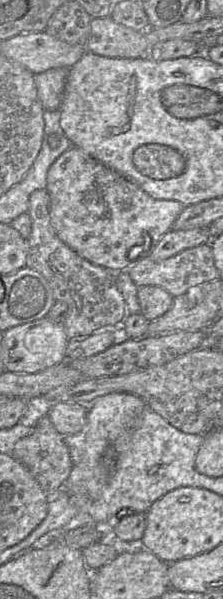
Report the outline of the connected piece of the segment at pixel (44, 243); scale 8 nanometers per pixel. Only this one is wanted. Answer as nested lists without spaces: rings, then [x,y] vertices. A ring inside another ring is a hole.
[[[46,189],[35,190],[29,197],[27,212],[32,228],[27,238],[26,267],[39,272],[50,284],[54,299],[65,302],[68,315],[61,323],[69,339],[89,336],[126,318],[125,299],[115,283],[114,273],[79,256],[56,234],[50,223],[50,196]]]

